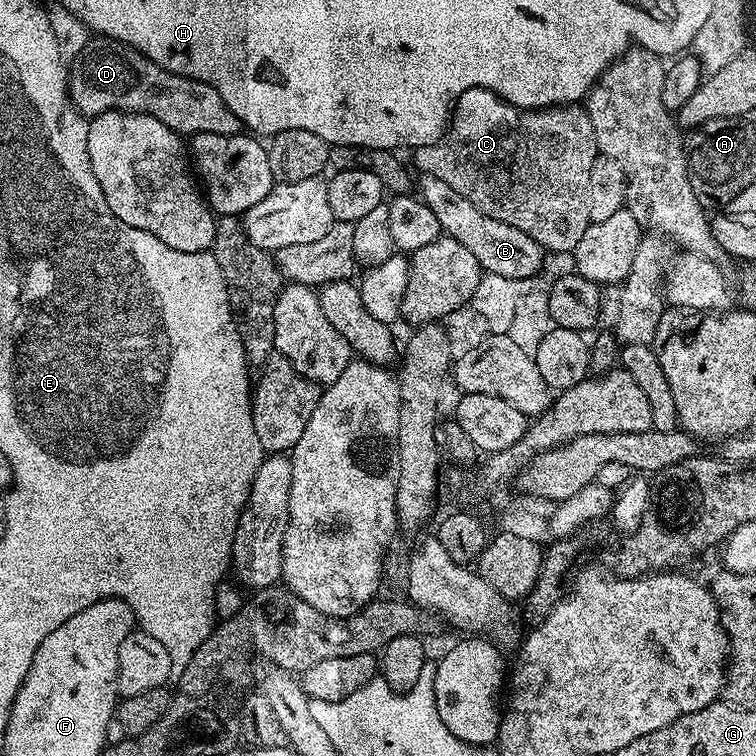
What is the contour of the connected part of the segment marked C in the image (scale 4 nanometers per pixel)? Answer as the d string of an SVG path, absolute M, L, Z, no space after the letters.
M495 94L461 96L444 135L438 138L438 142L417 148L414 152L416 164L423 175L446 182L450 190L474 202L482 214L498 218L498 222L518 226L518 230L530 234L530 238L549 253L571 253L578 246L578 238L586 234L588 225L592 223L588 191L590 169L594 167L597 155L596 135L587 107L574 103L521 110Z

